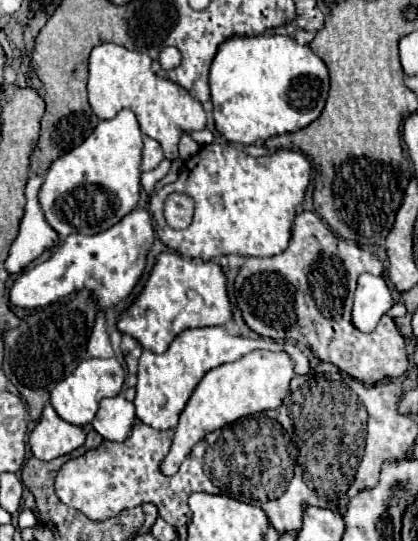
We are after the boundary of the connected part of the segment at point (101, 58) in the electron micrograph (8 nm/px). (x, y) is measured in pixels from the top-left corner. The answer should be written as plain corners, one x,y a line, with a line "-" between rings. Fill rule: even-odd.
99,44
89,56
89,104
101,120
115,118
123,108
135,112
141,122
141,132
157,140
165,152
165,158
175,160
179,156
177,144
183,132
205,128
203,106
187,94
179,84
159,78
151,70
151,58
141,52
127,50
119,44

